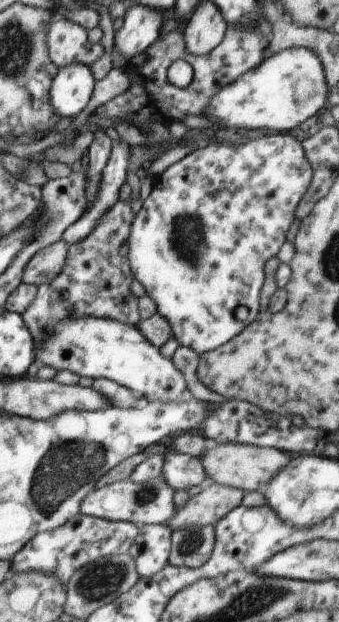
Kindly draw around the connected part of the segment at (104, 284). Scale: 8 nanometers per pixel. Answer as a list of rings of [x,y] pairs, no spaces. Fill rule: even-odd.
[[[118,200],[113,207],[110,207],[102,215],[92,234],[89,234],[82,242],[68,247],[66,262],[61,273],[49,283],[39,286],[37,295],[22,315],[32,335],[35,347],[39,347],[44,341],[47,341],[56,325],[80,317],[111,318],[115,321],[138,326],[141,320],[139,317],[139,300],[130,291],[130,284],[134,278],[127,255],[129,253],[127,238],[129,237],[133,216],[130,203]]]

